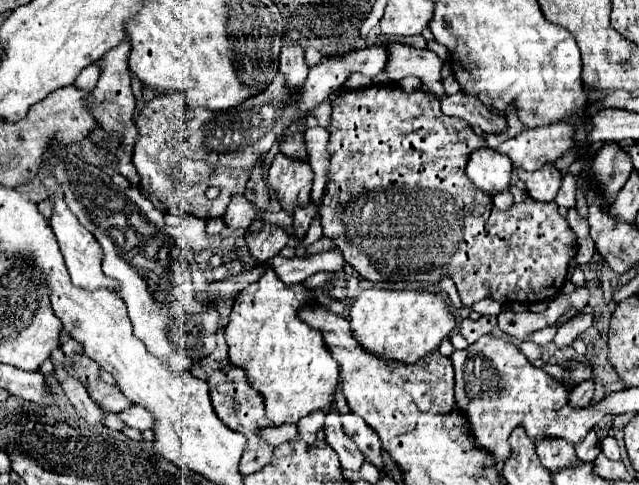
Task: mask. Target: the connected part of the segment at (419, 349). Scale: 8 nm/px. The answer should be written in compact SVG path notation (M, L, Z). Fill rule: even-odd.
M365 290L349 312L351 332L359 346L385 362L413 364L439 350L443 338L455 330L455 318L441 294L429 290Z

